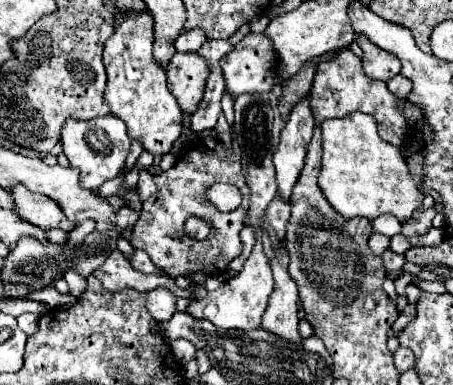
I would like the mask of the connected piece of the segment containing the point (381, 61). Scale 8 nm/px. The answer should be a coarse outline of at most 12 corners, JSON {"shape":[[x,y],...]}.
{"shape":[[366,35],[356,41],[364,51],[368,77],[390,81],[400,73],[396,55],[380,49]]}

